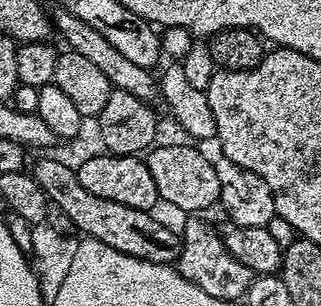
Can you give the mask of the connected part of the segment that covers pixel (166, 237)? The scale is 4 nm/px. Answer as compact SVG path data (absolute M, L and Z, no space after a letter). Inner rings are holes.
M37 160L33 168L31 164L31 175L44 190L48 203L63 209L63 214L71 218L73 228L85 232L81 234L88 239L98 240L123 254L151 262L167 264L176 257L178 233L172 232L163 221L156 220L152 211L135 210L135 206L122 206L120 202L111 202L111 198L99 198L91 194L91 190L83 190L76 171L61 160Z

